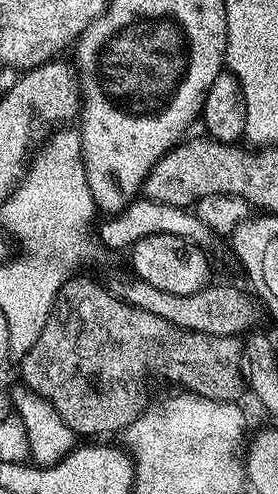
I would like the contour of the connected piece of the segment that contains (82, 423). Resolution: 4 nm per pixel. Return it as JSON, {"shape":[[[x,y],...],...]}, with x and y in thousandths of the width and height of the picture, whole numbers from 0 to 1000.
{"shape":[[[291,555],[266,557],[263,565],[248,567],[212,587],[183,636],[169,644],[169,660],[155,660],[155,670],[140,674],[140,686],[129,688],[126,700],[112,700],[112,709],[97,709],[97,717],[72,729],[68,745],[76,745],[72,767],[104,785],[126,789],[133,798],[169,806],[198,822],[198,830],[212,830],[212,846],[227,846],[227,854],[241,854],[241,862],[255,862],[255,870],[291,887],[306,887],[306,883],[378,887],[363,883],[392,883],[403,874],[446,877],[464,858],[486,854],[486,846],[504,842],[525,824],[522,767],[532,765],[536,751],[597,753],[629,775],[655,777],[647,783],[662,791],[691,794],[698,802],[727,802],[763,810],[853,814],[871,808],[863,802],[885,800],[888,794],[881,700],[867,680],[777,680],[773,676],[730,676],[727,672],[669,672],[665,666],[637,664],[615,652],[601,652],[558,636],[529,636],[529,628],[500,628],[486,619],[471,619],[457,609],[410,599],[381,577],[374,583],[371,577],[345,575],[335,567],[302,567]]]}

